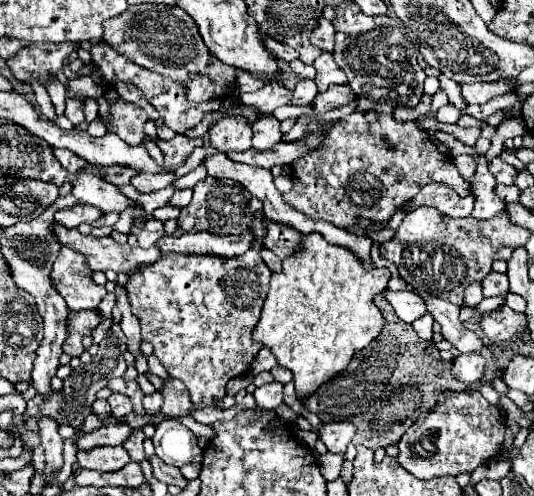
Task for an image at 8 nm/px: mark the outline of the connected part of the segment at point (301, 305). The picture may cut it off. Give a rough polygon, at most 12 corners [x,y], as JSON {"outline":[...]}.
{"outline":[[320,233],[270,279],[252,337],[308,397],[378,337],[364,269]]}

